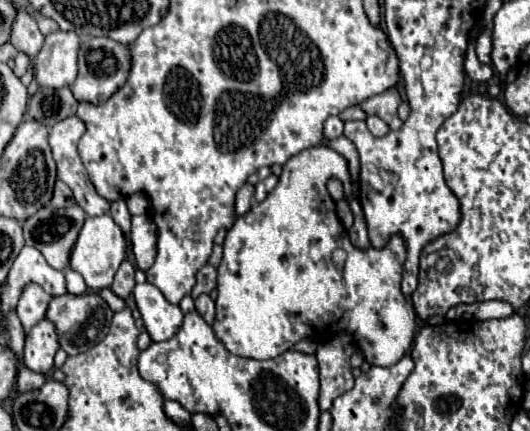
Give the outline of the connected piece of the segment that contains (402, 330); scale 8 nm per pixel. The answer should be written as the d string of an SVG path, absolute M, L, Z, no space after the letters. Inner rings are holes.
M321 144L321 146L315 146L315 148L307 148L295 156L291 156L285 164L283 164L283 172L279 176L279 184L277 188L259 204L253 204L251 210L243 216L239 216L235 220L235 224L229 228L227 236L225 236L225 244L223 244L223 260L217 268L219 272L219 278L217 278L217 318L215 318L215 324L213 324L213 330L217 334L217 338L225 344L225 348L231 352L231 354L237 354L237 356L243 356L243 358L255 358L255 360L269 360L269 358L275 358L279 354L283 354L285 350L289 350L295 342L303 340L303 338L321 338L321 334L331 334L331 332L339 332L339 330L349 330L353 336L355 336L355 342L359 346L359 350L363 352L365 360L371 362L373 366L391 366L391 364L397 364L405 354L407 350L411 348L413 344L413 336L415 336L415 328L417 328L417 316L415 316L415 308L413 304L407 302L407 298L401 294L399 290L399 284L401 284L401 266L405 262L405 244L401 238L391 238L387 248L383 250L375 250L375 248L369 248L369 250L359 250L355 248L351 242L349 242L349 234L347 230L343 228L341 220L337 218L337 210L335 210L335 202L333 198L329 196L329 190L327 190L327 180L329 178L341 178L341 180L347 180L345 176L349 176L349 166L345 164L345 156L341 156L339 152L333 152L333 148ZM335 248L343 248L347 252L347 262L343 266L343 270L337 270L331 262L331 252Z

